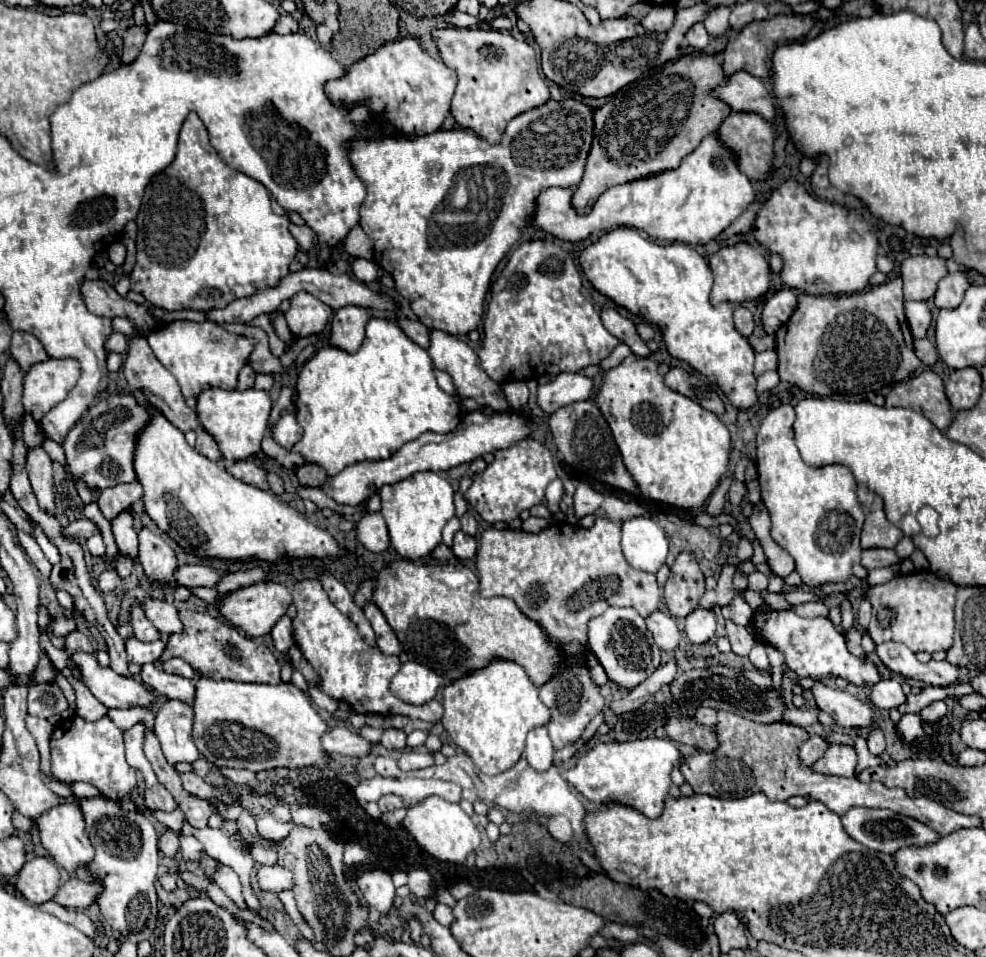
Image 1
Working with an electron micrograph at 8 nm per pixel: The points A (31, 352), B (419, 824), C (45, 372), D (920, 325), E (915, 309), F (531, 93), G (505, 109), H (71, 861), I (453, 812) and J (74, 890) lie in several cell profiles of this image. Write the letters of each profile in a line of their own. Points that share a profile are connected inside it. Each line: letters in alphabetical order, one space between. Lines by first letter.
A
B I
C
D E
F G
H
J

